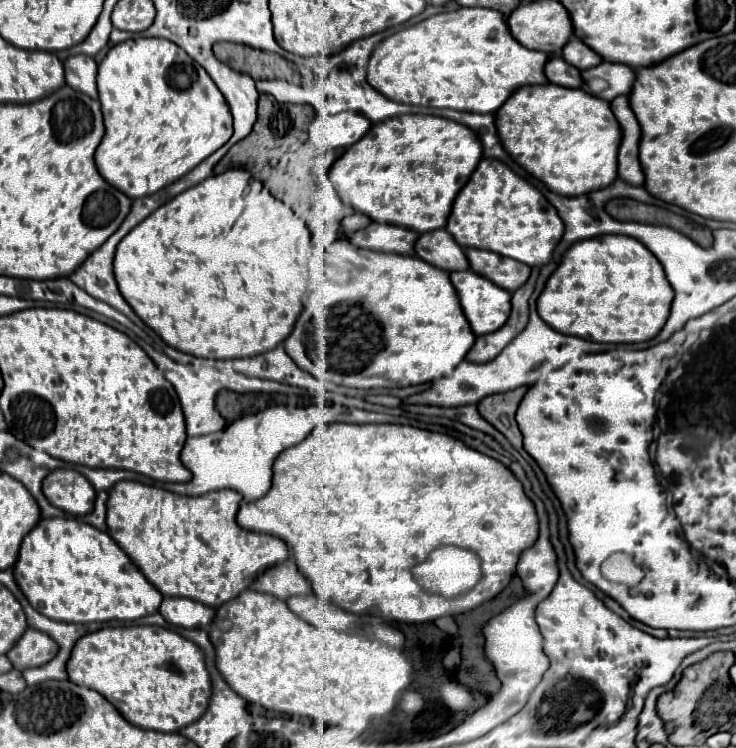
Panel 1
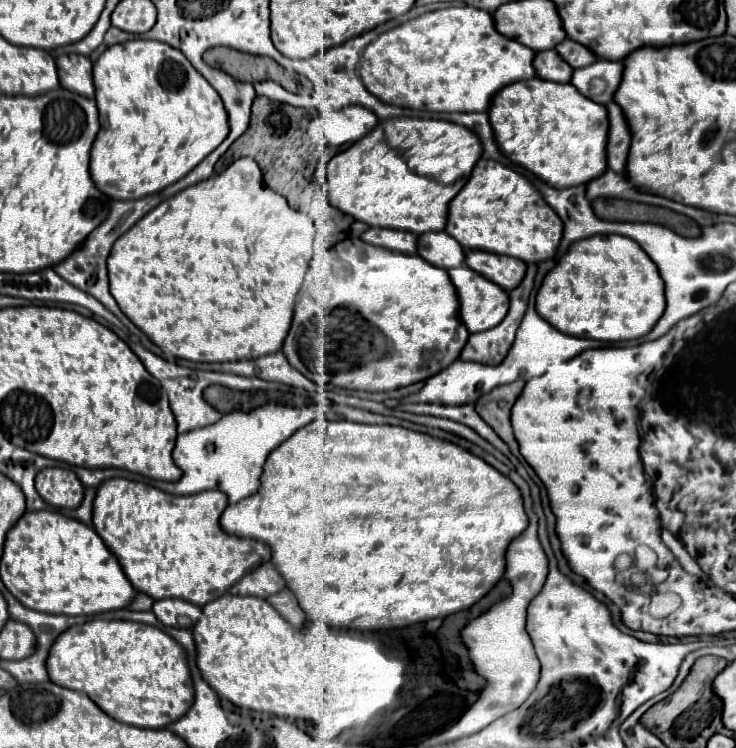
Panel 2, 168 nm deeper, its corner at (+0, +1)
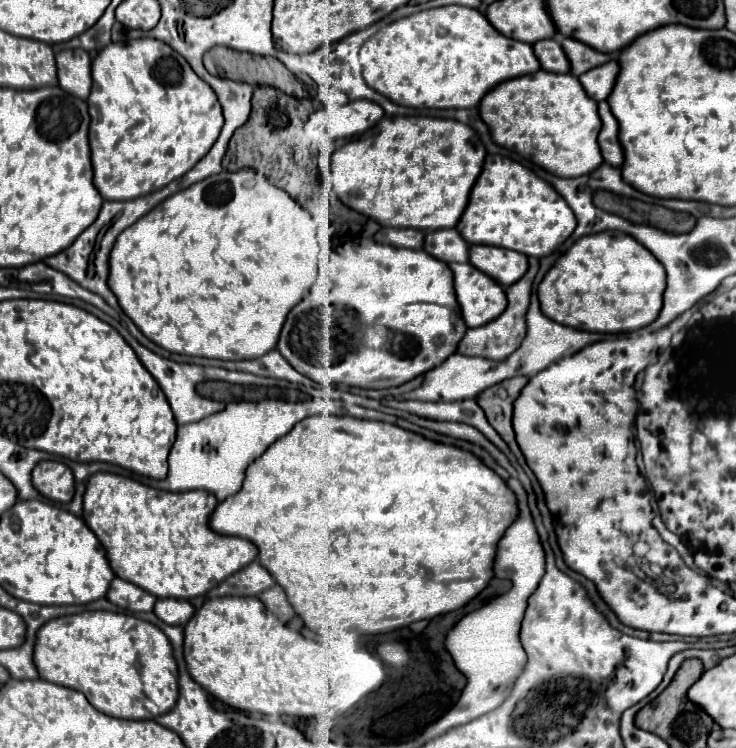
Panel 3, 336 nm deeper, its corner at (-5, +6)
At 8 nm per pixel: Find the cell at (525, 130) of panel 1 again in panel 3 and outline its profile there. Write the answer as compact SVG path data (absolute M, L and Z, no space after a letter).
M538 70L506 80L484 96L480 102L480 116L496 144L556 176L576 178L594 172L604 162L600 160L600 148L596 148L596 132L600 132L596 102L572 74Z

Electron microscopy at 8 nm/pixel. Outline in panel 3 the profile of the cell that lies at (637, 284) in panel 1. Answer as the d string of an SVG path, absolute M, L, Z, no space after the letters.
M622 232L588 234L576 240L556 264L548 270L538 286L538 300L542 312L558 324L570 328L584 328L588 332L632 332L652 324L662 310L662 294L666 288L666 272L662 264L638 240Z

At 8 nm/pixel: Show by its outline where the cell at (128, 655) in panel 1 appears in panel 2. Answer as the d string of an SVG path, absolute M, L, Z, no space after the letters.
M93 619L65 629L47 655L49 679L61 687L85 693L115 721L163 729L191 707L191 679L183 649L157 627L135 621Z

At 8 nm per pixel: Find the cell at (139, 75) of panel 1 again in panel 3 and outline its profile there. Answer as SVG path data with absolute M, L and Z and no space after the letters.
M138 38L138 40L108 44L104 50L100 50L100 54L92 62L92 80L94 80L92 82L92 92L88 96L88 110L90 110L90 116L92 116L92 122L90 122L90 150L92 150L92 168L94 168L94 186L98 188L100 196L104 200L134 200L138 196L160 190L166 184L170 184L172 180L184 176L200 158L204 158L208 154L208 150L218 140L220 130L224 126L222 106L216 100L216 92L212 92L212 88L204 80L200 80L200 76L196 76L196 72L192 72L190 64L184 60L184 56L176 54L176 50L172 50L168 44L164 44L156 38Z

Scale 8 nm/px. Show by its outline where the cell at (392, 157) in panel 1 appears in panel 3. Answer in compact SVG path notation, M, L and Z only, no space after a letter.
M384 116L374 128L334 152L332 186L342 204L382 222L384 226L423 231L454 228L468 204L470 188L480 176L484 156L486 148L478 134L458 120L428 116Z

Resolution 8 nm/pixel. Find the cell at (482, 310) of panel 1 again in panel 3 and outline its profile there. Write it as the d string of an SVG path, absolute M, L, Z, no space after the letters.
M450 264L450 270L454 274L460 312L468 328L484 326L504 312L508 304L506 292L496 280L484 276L484 272L472 268L472 264Z

